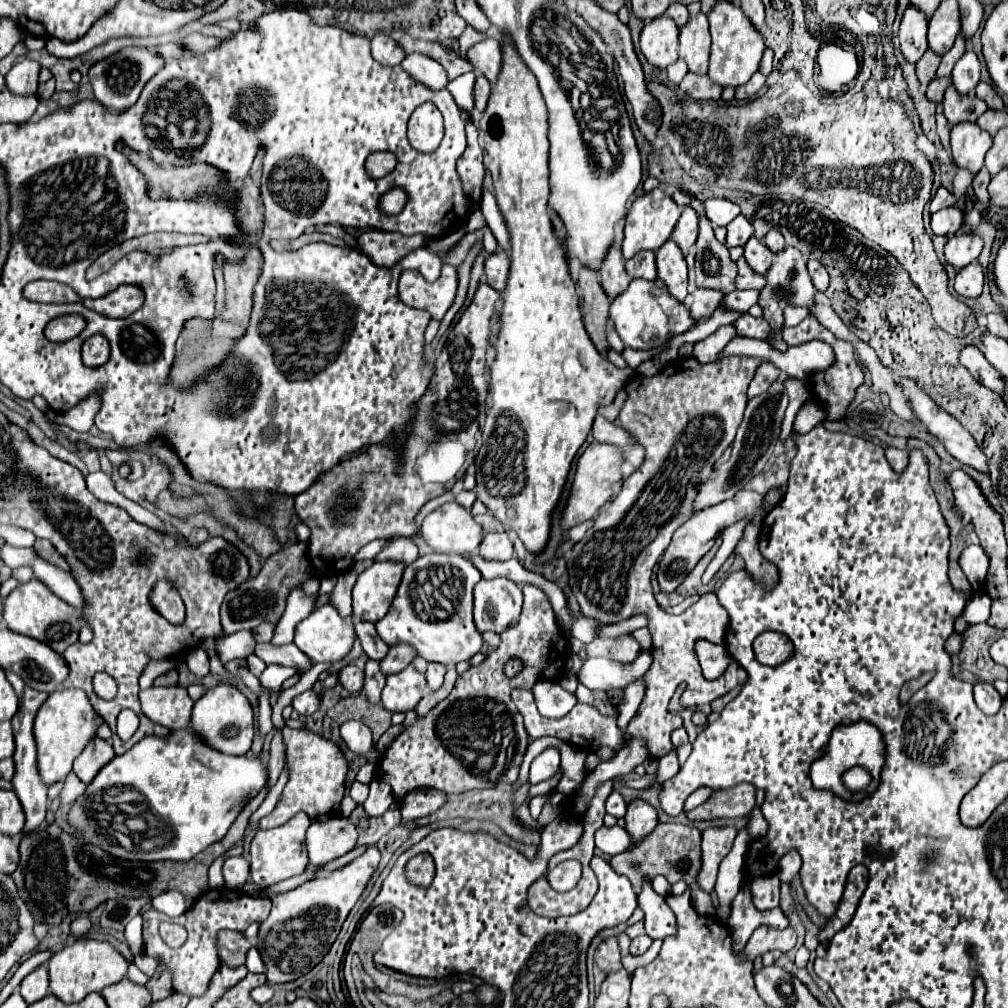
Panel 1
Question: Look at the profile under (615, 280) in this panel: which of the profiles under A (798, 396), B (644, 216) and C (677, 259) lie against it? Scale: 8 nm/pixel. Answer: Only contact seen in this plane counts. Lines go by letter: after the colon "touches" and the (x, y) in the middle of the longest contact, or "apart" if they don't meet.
A: apart
B: touches (622, 254)
C: apart

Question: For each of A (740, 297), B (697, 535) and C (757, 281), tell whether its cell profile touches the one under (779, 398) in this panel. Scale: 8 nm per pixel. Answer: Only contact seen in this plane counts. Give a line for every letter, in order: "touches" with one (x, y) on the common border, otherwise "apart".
A: apart
B: touches (721, 501)
C: apart

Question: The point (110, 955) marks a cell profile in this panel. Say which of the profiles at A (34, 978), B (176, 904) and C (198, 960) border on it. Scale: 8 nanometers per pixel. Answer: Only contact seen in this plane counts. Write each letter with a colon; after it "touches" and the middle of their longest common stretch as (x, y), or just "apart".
A: touches (48, 978)
B: apart
C: apart

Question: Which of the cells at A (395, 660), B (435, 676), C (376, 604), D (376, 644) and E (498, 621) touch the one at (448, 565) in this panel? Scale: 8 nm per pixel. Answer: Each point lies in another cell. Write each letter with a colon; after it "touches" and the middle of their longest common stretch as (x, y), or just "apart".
A: touches (407, 644)
B: touches (438, 663)
C: touches (393, 597)
D: touches (380, 636)
E: touches (472, 609)

